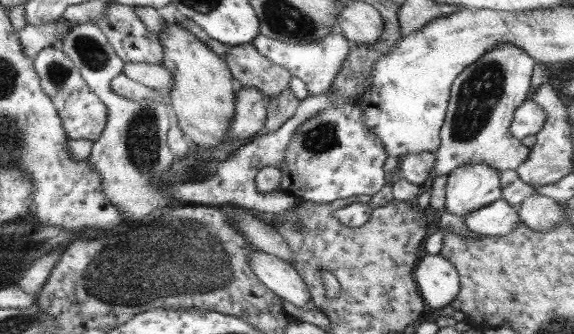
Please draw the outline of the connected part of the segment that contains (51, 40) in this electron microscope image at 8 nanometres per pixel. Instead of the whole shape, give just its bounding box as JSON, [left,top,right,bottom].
[18,17,71,59]

